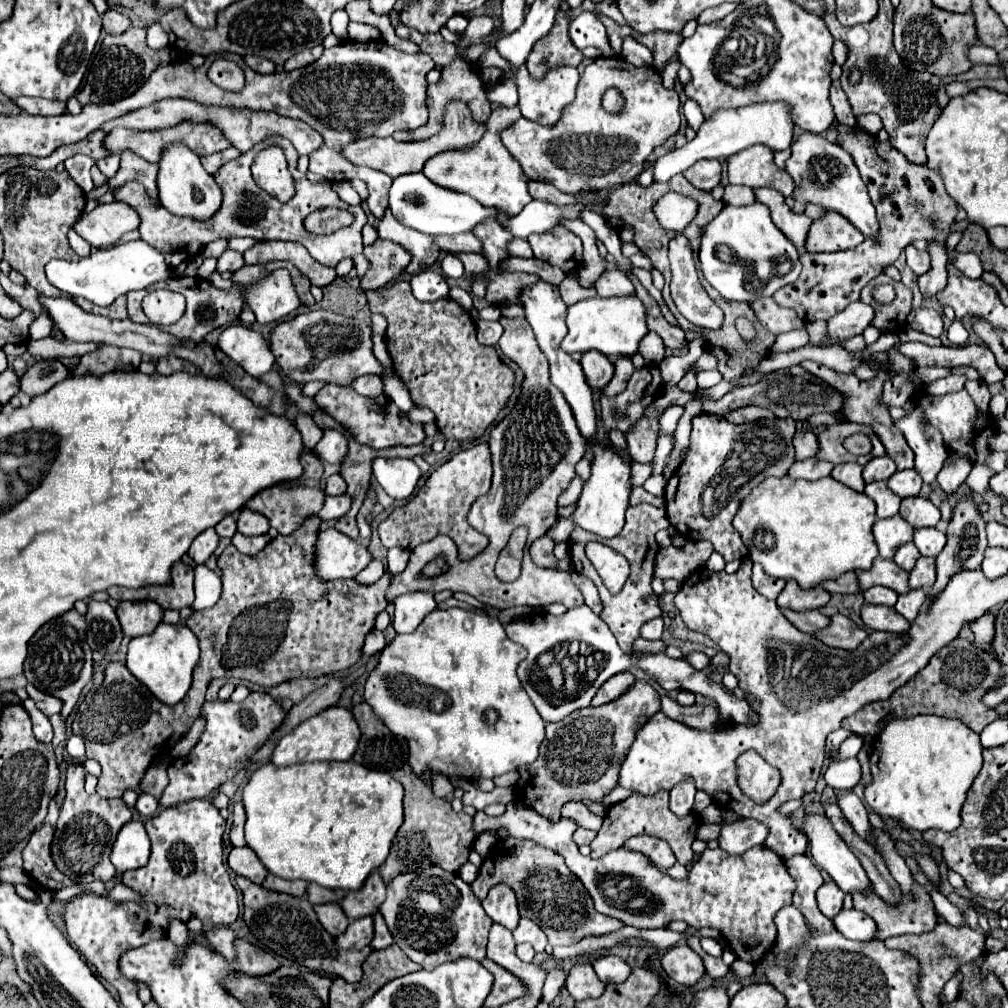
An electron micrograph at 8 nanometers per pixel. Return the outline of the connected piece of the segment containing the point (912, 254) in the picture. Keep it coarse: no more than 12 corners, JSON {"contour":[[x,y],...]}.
{"contour":[[905,248],[907,266],[921,276],[929,270],[929,254]]}

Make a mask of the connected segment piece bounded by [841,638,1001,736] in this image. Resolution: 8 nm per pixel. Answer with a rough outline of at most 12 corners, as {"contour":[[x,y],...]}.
{"contour":[[955,638],[887,700],[841,722],[857,736],[937,714],[981,732],[1001,666]]}

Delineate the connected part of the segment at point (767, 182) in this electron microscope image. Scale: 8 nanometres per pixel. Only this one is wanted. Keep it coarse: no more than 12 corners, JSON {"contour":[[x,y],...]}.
{"contour":[[763,144],[729,158],[729,182],[775,188],[784,197],[795,188]]}

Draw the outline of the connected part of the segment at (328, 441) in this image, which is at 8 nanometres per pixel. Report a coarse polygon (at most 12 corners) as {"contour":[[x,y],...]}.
{"contour":[[323,431],[313,450],[321,460],[339,464],[347,454],[347,438]]}

